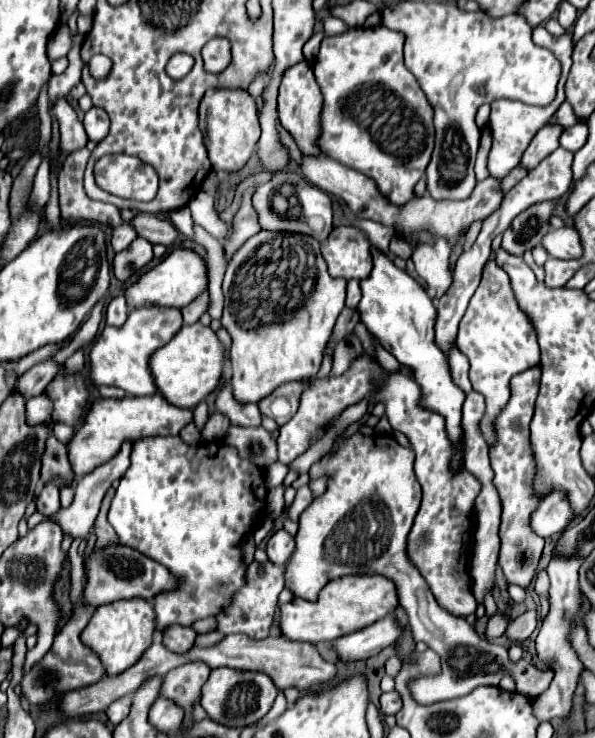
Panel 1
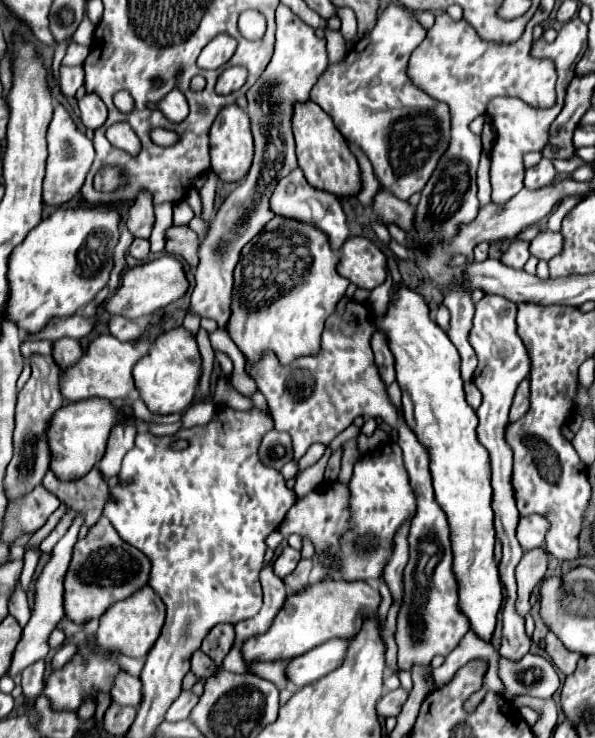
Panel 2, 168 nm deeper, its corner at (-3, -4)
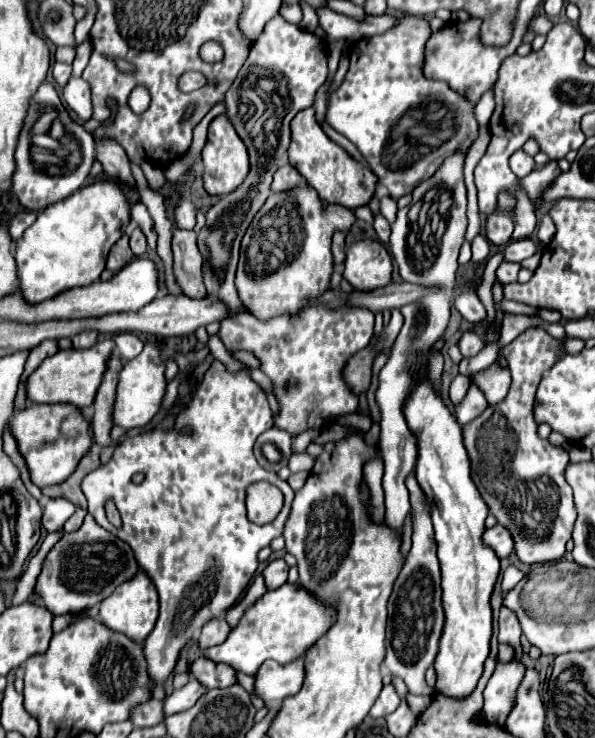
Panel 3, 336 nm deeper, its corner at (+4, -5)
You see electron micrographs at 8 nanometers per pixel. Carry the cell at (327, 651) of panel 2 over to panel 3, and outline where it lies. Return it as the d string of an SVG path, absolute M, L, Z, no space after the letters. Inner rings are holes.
M302 659L288 665L276 665L274 661L266 661L254 677L256 697L260 697L264 703L270 703L282 701L284 697L298 693L298 687L304 681L302 665Z

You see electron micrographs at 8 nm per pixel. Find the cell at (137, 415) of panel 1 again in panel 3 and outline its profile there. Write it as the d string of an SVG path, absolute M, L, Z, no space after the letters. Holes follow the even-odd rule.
M28 405L18 409L12 413L10 433L26 459L32 483L40 489L64 483L90 449L90 423L82 417L80 409L72 409L72 405Z

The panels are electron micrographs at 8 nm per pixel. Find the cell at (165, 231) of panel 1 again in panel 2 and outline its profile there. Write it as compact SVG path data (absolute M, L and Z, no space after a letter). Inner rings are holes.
M171 226L165 232L165 240L167 240L165 250L169 254L177 254L177 256L185 258L195 268L195 264L199 262L197 260L199 238L197 238L197 234L189 226Z

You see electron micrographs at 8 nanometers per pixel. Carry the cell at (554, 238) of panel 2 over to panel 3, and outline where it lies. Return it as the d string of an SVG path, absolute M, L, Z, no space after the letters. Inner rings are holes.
M510 241L504 249L502 249L502 255L504 255L504 261L510 261L510 263L522 263L524 259L532 257L536 253L536 245L532 245L532 241Z

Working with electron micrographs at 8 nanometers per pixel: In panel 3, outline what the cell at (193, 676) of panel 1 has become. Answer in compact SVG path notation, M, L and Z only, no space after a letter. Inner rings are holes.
M218 617L218 619L212 619L208 621L204 627L202 627L202 635L200 635L200 647L202 649L208 649L212 645L220 645L226 641L230 633L230 625L226 623L224 617Z

